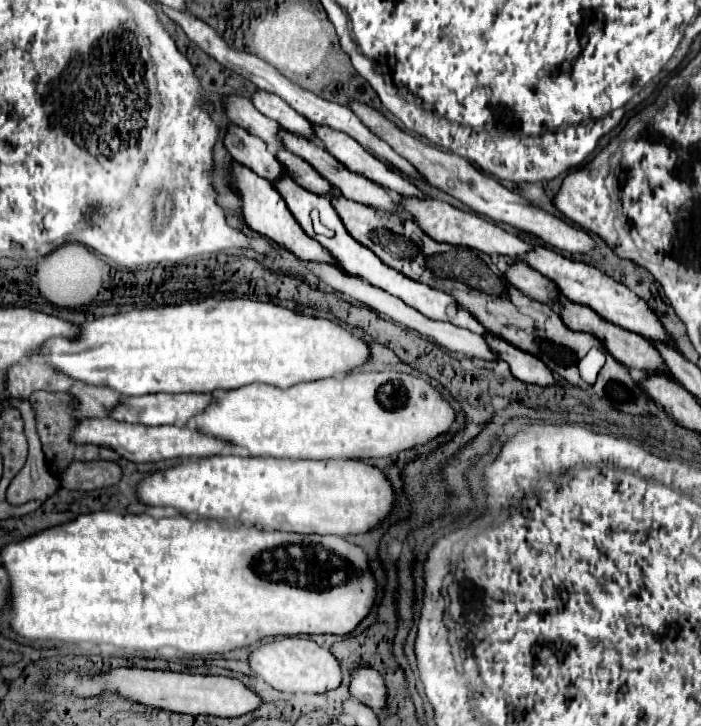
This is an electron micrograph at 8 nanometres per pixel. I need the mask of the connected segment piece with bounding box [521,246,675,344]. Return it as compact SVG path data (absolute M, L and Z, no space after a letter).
M541 246L533 248L533 252L529 252L529 254L523 254L521 260L525 260L535 270L539 270L543 276L551 278L559 286L559 290L565 294L565 298L569 298L571 302L589 306L591 310L595 310L607 322L613 322L613 324L617 324L617 326L621 326L621 328L625 328L629 332L635 332L635 334L647 338L649 342L661 340L663 344L675 344L671 334L663 328L659 316L649 308L649 304L643 298L639 298L625 284L613 280L611 276L603 274L595 266L585 264L585 262L569 260L569 258L565 258L565 256L561 256L561 254L553 252L553 250L541 248Z

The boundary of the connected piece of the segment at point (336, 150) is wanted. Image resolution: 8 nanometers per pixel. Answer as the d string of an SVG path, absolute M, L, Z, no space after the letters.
M313 124L313 126L317 128L317 140L321 140L323 148L333 158L337 158L341 164L345 164L345 168L349 168L351 172L357 172L357 174L381 184L383 188L389 188L391 192L397 192L399 196L419 196L419 198L425 196L405 176L397 174L385 162L375 158L371 152L363 150L363 146L359 142L355 142L351 136L345 136L343 132L337 132L333 128L321 128L317 124Z

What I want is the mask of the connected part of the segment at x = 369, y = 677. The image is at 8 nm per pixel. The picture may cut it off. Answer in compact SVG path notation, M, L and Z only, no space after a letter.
M373 668L355 670L349 690L359 702L367 704L373 710L385 710L387 708L387 686L385 686L385 680Z

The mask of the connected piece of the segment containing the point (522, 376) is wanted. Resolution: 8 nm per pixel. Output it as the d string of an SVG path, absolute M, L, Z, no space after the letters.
M485 336L489 346L511 366L511 372L515 378L527 384L537 386L553 386L557 380L553 378L553 372L537 360L537 356L529 356L529 352L521 352L519 348L513 348L513 344L505 344L505 340L497 340L495 336Z

